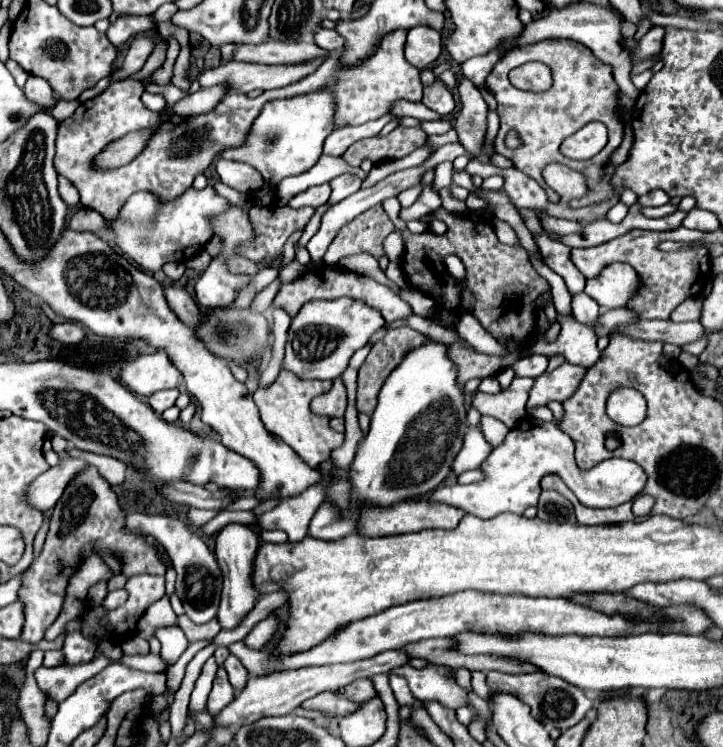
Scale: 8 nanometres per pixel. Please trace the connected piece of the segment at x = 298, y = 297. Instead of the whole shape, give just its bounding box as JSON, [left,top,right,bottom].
[274,266,412,322]

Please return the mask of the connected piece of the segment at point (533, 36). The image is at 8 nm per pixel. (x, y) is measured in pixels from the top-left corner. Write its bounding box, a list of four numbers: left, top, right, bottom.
[518,2,639,100]

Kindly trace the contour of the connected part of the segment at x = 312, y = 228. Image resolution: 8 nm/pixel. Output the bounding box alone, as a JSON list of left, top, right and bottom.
[298,203,330,246]

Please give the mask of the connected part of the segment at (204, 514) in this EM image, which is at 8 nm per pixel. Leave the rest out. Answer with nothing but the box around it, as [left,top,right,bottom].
[186,508,220,528]

